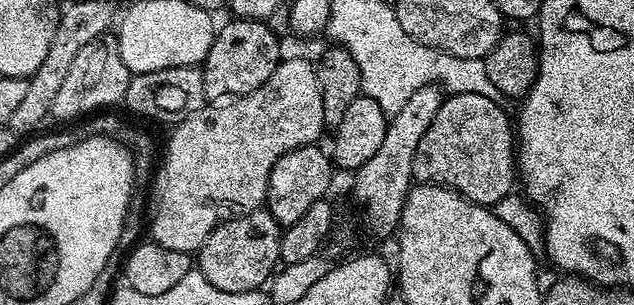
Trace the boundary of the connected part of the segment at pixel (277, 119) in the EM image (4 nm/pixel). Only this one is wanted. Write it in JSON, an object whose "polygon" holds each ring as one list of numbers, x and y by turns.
{"polygon":[[281,59,280,64,274,70,274,74,270,74,270,78,266,78,266,82,262,82,262,86,258,86,258,90,247,92,244,96,225,99,223,102,208,102,204,107,192,112,185,120,180,121,171,129,172,137,168,140,168,149,163,149,164,168,157,167,154,173,154,179,151,181,152,196,150,194,150,228,152,224,151,239,155,243,166,246,166,250,178,250,189,254,199,253,200,248,204,244,204,240,209,234,224,224,227,220,233,220,236,216,242,214,250,214,257,211,266,201,266,190,270,182,270,170,274,170,274,162,278,162,278,158,282,158,282,154,286,154,290,150,298,150,307,144,316,144,319,136,326,132,324,122,324,111,322,110,322,90,318,86,318,78,313,61,308,60,288,60]]}

